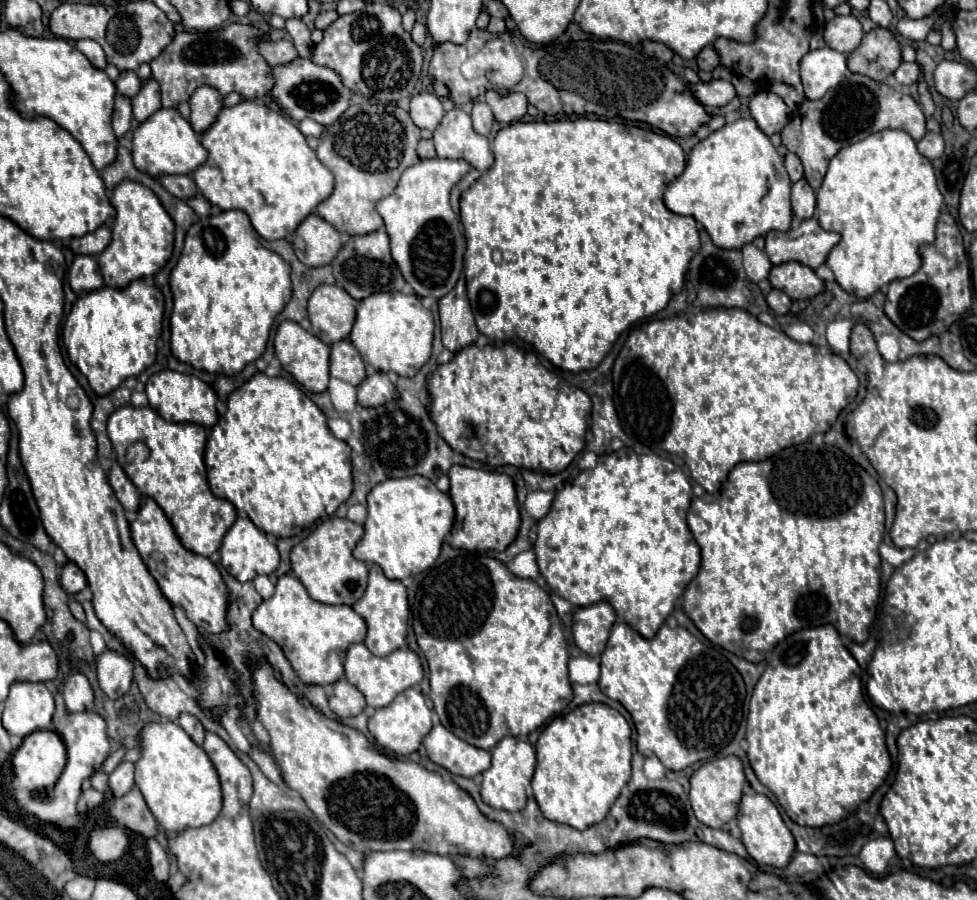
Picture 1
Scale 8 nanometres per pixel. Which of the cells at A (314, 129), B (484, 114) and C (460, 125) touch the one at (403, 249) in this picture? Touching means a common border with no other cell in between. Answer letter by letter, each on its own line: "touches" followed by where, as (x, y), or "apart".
A: apart
B: apart
C: touches (455, 159)

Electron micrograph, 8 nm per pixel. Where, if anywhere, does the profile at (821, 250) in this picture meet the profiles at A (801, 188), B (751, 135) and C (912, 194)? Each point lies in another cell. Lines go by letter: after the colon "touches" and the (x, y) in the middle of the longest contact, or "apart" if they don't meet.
A: touches (805, 219)
B: touches (779, 231)
C: touches (829, 231)

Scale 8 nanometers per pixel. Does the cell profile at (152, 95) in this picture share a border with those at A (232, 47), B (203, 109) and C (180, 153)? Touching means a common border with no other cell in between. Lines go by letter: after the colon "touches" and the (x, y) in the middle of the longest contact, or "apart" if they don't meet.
A: touches (159, 90)
B: apart
C: touches (149, 116)

